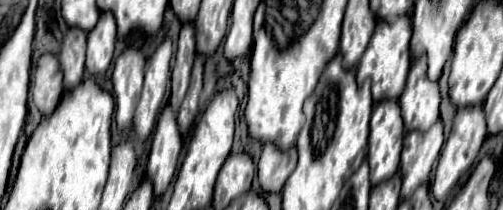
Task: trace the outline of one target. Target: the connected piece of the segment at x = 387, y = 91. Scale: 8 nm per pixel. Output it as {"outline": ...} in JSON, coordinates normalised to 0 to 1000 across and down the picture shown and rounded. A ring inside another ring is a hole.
{"outline":[[[793,81],[793,100],[769,110],[753,100],[746,129],[746,157],[734,195],[734,224],[726,262],[718,271],[718,300],[710,319],[710,386],[722,405],[726,386],[738,386],[738,443],[742,481],[761,481],[761,471],[793,471],[805,395],[809,395],[809,348],[817,319],[817,252],[813,252],[813,186],[817,186],[817,81]]]}

